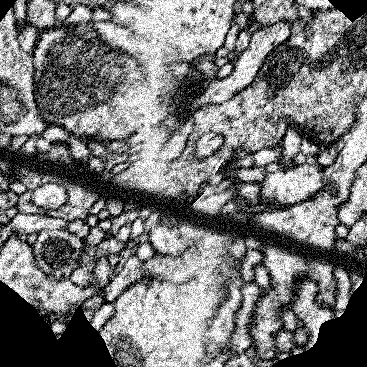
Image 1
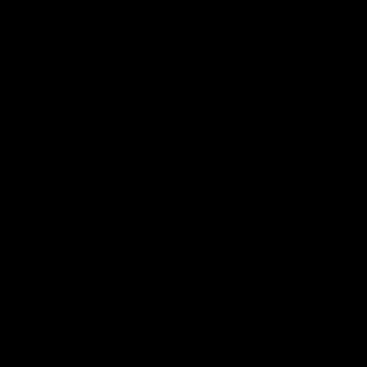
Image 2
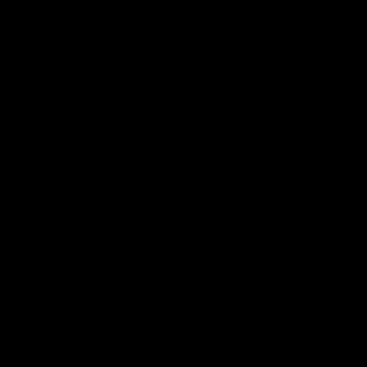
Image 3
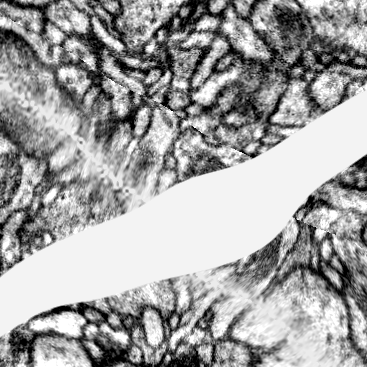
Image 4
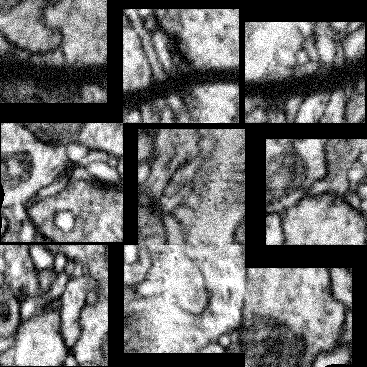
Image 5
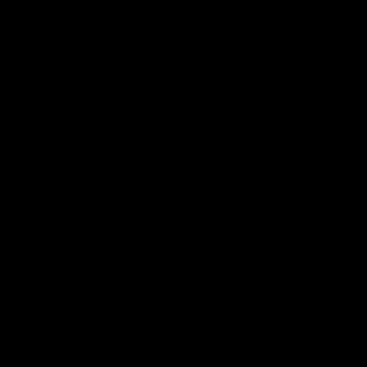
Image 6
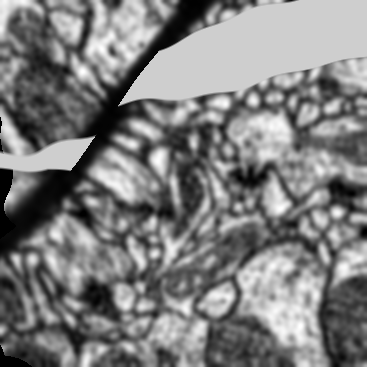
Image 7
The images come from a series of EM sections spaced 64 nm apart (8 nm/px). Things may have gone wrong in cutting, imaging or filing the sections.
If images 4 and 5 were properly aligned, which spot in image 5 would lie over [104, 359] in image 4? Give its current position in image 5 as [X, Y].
[72, 310]

